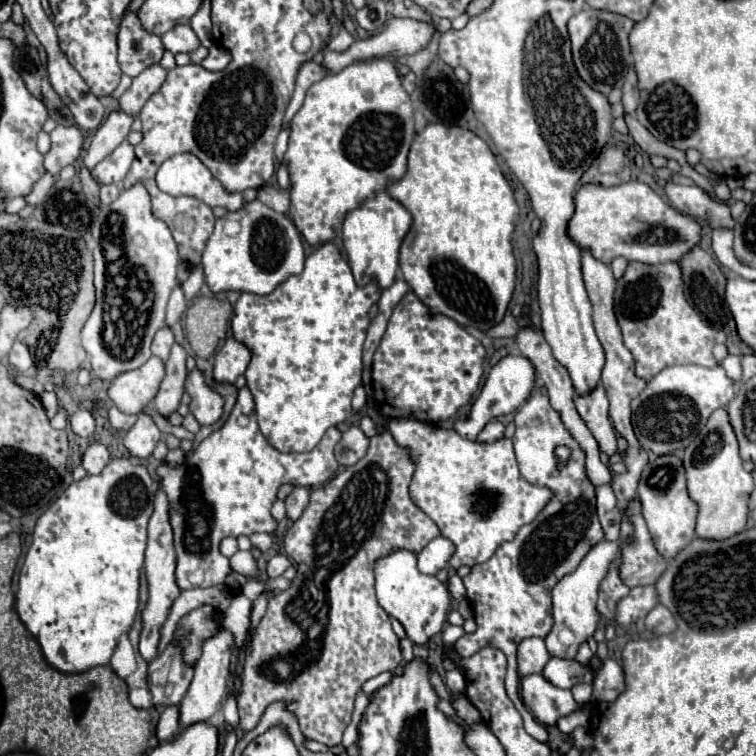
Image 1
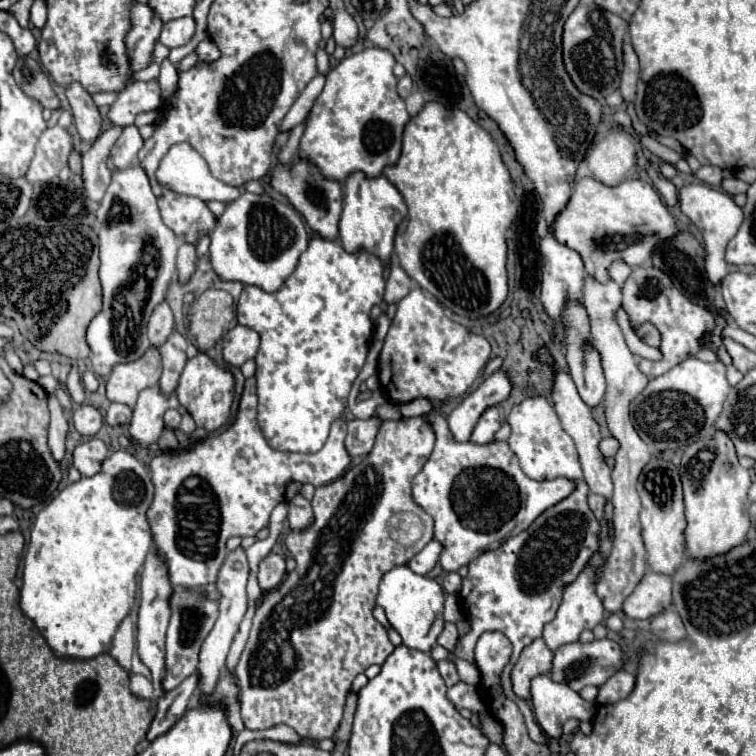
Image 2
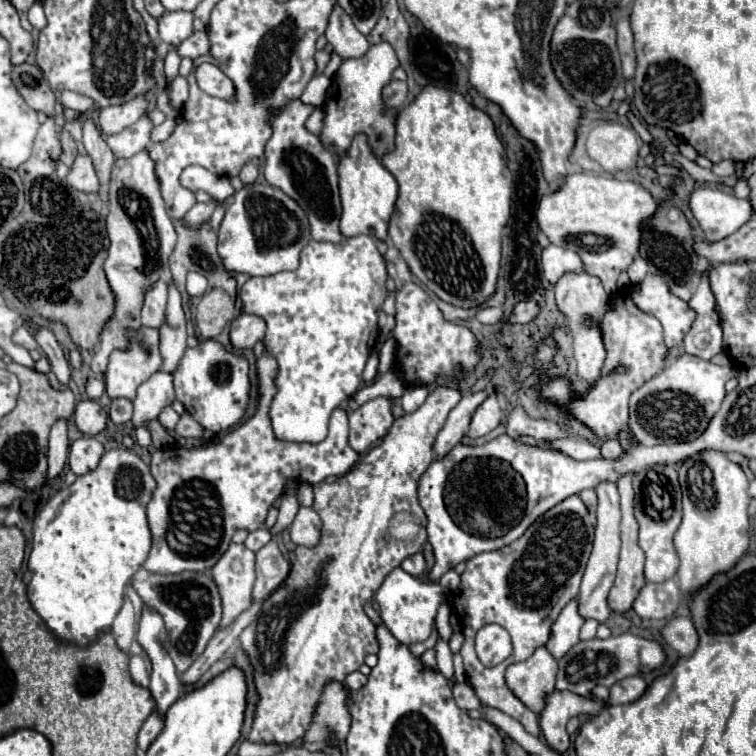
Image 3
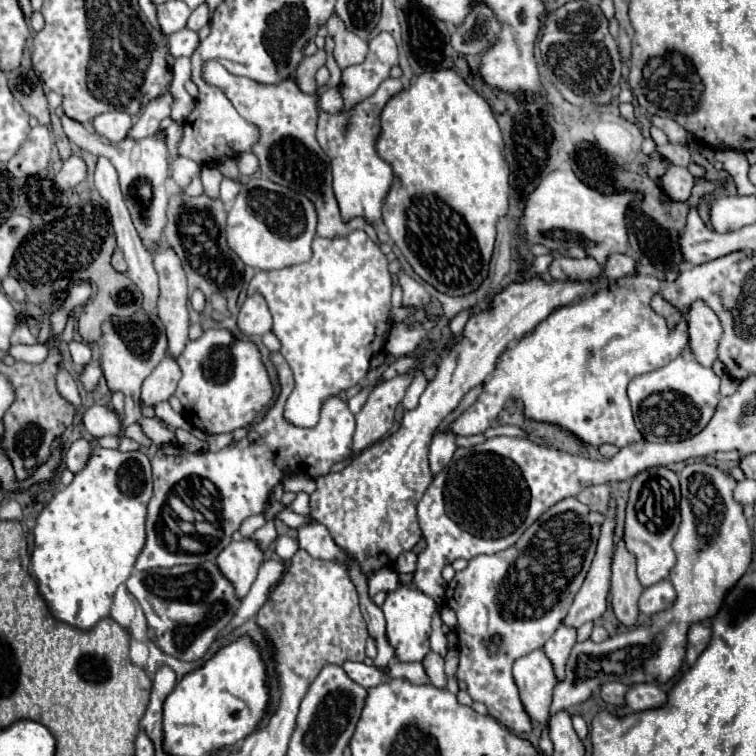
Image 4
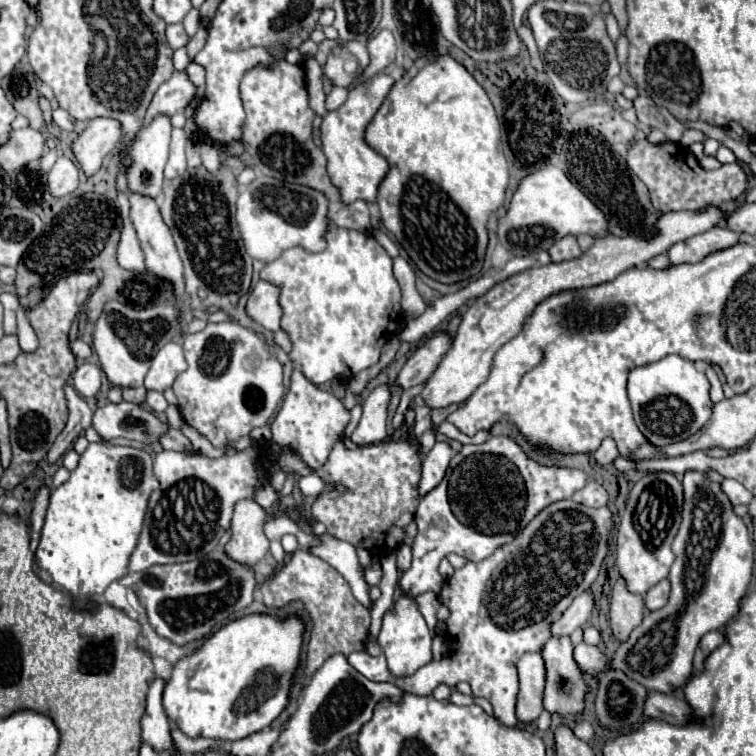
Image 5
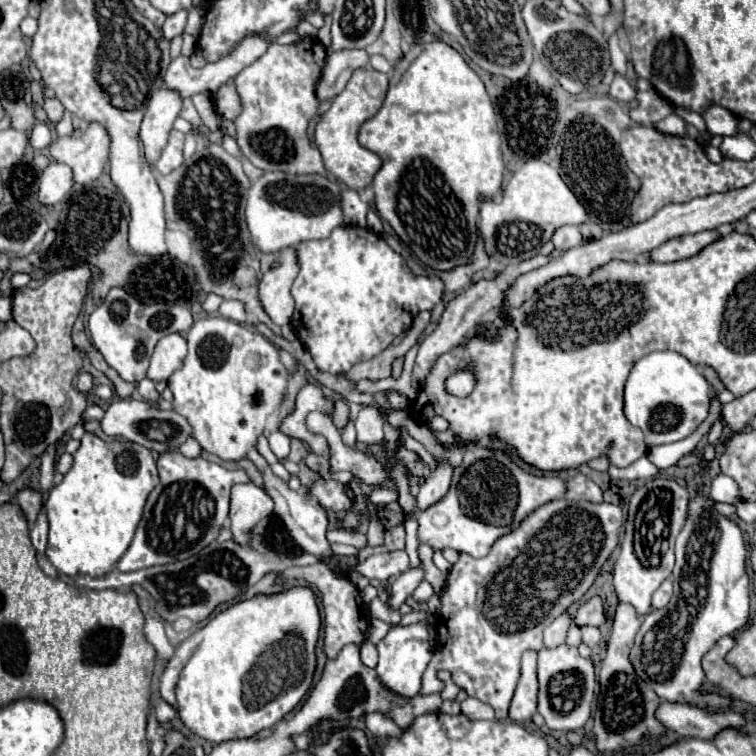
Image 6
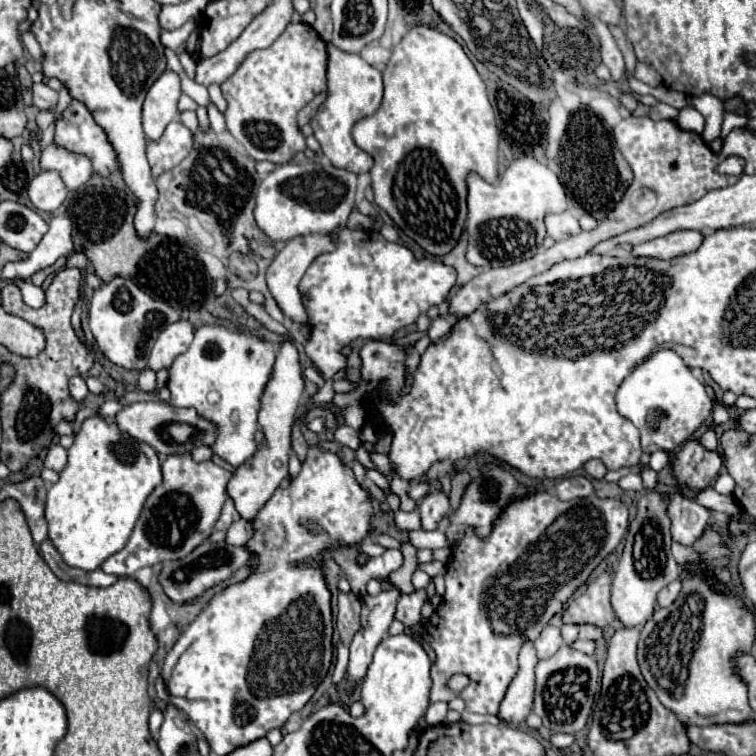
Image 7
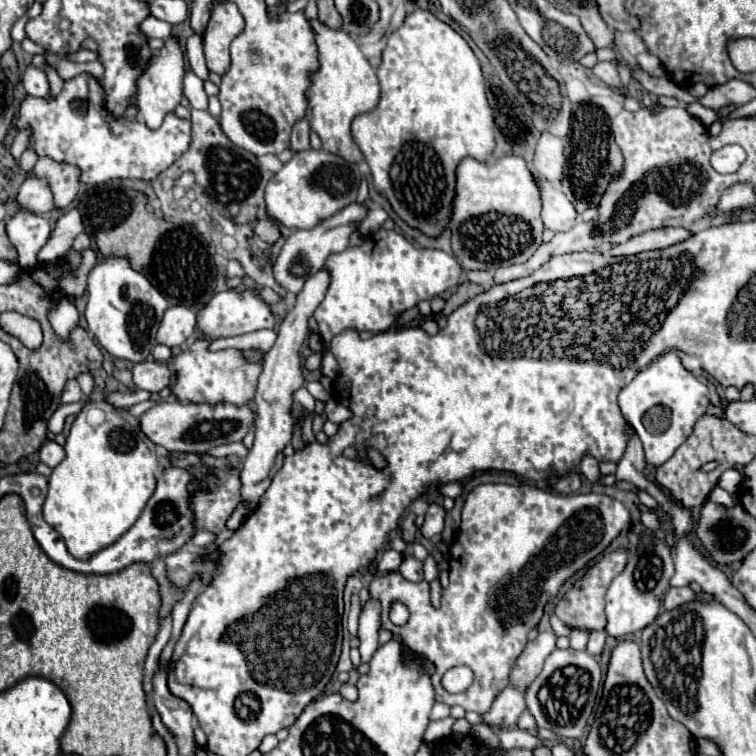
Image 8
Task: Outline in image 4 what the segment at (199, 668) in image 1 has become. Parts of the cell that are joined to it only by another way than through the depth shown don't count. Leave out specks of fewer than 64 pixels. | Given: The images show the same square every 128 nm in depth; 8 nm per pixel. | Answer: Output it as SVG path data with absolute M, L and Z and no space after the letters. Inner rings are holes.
M252 540L232 542L218 554L216 566L220 568L222 576L232 582L238 600L248 594L252 582L256 580L256 572L262 560L264 554Z

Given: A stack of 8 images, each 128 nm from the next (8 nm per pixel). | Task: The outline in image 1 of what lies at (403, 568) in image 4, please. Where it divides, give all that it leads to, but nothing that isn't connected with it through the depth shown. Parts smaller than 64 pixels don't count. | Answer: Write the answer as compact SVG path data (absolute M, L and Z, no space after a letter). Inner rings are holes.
M436 538L418 554L418 570L422 574L436 574L438 570L448 568L452 554L454 544L448 538Z

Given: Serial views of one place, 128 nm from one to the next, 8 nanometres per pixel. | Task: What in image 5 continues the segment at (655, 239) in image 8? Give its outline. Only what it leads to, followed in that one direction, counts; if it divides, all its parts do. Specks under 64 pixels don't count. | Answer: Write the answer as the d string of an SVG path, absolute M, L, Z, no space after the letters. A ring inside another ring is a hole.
M714 226L702 234L696 234L688 240L674 244L668 250L668 258L672 264L694 264L694 262L704 260L712 252L738 244L738 238L740 238L740 232Z

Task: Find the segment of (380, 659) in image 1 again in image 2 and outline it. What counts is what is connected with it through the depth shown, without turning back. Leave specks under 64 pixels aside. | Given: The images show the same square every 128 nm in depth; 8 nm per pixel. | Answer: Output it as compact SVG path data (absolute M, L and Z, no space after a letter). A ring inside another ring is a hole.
M422 416L382 422L372 452L360 464L348 468L348 472L338 480L316 488L312 498L314 524L286 536L286 548L296 560L296 570L260 600L252 620L250 638L236 668L242 696L240 716L248 730L286 724L304 738L332 738L342 722L352 680L372 664L382 666L394 652L394 644L390 642L386 628L374 618L372 610L376 606L378 582L384 572L394 566L408 564L408 560L434 536L434 520L412 500L410 490L412 478L426 464L434 448L434 440L432 428ZM396 512L414 512L424 522L424 536L416 544L402 546L390 538L388 520Z

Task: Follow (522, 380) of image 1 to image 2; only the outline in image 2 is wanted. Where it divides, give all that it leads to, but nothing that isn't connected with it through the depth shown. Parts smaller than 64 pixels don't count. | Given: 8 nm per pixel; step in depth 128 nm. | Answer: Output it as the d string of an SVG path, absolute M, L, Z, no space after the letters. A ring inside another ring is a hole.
M504 368L488 376L472 394L468 394L448 416L448 426L458 442L470 440L470 434L480 420L482 412L490 406L498 406L510 396L512 382Z

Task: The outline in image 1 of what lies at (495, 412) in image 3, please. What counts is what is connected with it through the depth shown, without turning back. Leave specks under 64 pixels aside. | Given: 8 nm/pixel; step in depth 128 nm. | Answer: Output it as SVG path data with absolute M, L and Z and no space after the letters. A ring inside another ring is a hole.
M492 420L492 422L488 422L486 428L480 432L478 442L496 442L496 440L500 440L502 436L504 436L504 426L502 426L500 422Z

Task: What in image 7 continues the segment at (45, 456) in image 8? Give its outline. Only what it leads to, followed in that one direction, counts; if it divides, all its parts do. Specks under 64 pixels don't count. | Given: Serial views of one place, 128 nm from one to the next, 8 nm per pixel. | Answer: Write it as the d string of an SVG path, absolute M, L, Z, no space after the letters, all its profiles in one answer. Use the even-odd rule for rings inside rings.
M56 444L56 446L52 446L52 448L50 448L50 452L48 452L48 456L46 456L44 466L46 466L46 468L50 468L50 470L56 470L56 472L62 472L62 470L66 468L66 462L68 462L66 450L64 450L60 444Z

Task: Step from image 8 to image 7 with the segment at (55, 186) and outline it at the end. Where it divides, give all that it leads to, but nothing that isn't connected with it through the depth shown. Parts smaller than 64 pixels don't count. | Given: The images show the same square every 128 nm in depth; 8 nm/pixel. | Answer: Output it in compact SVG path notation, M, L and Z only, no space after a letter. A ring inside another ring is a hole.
M50 144L42 150L40 166L44 170L58 170L68 190L76 190L94 176L94 168L88 156L70 152L58 144Z

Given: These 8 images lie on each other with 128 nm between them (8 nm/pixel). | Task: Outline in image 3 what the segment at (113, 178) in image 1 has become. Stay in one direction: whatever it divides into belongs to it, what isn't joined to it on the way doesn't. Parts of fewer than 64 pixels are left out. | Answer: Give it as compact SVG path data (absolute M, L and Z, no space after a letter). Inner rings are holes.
M142 116L136 124L128 126L120 134L108 136L108 146L114 152L114 158L130 158L146 150L150 144L150 130L152 122L148 120L148 116Z

